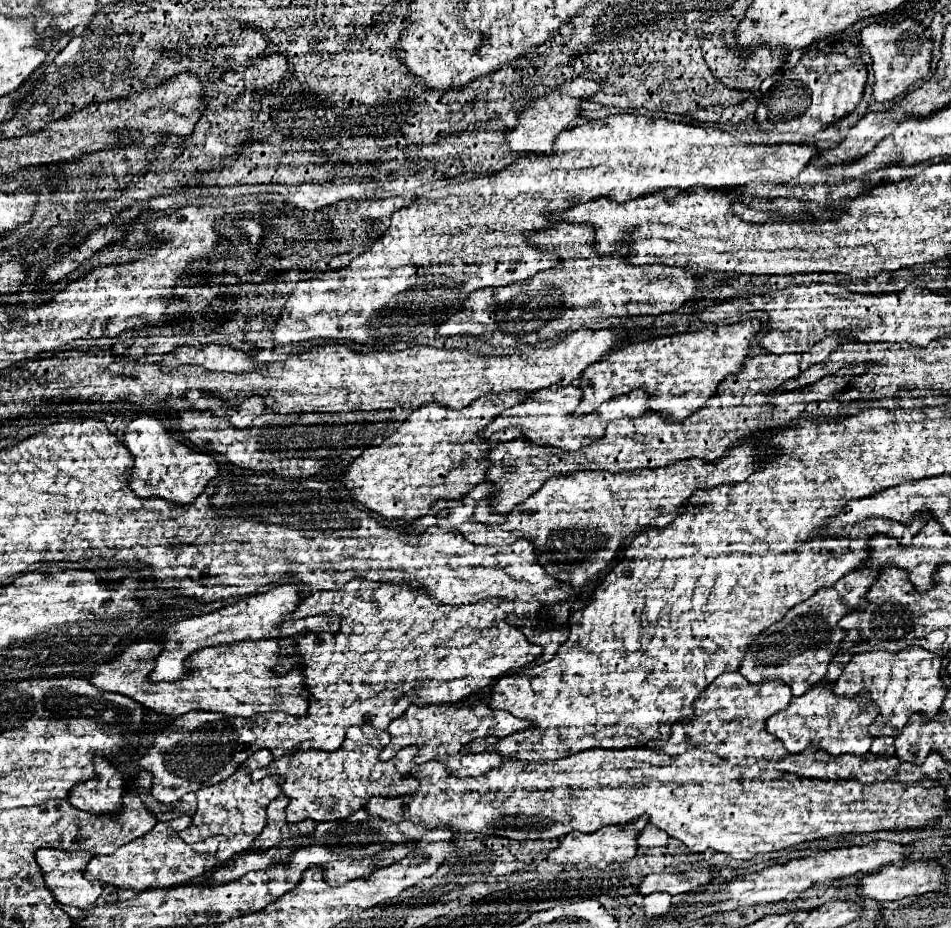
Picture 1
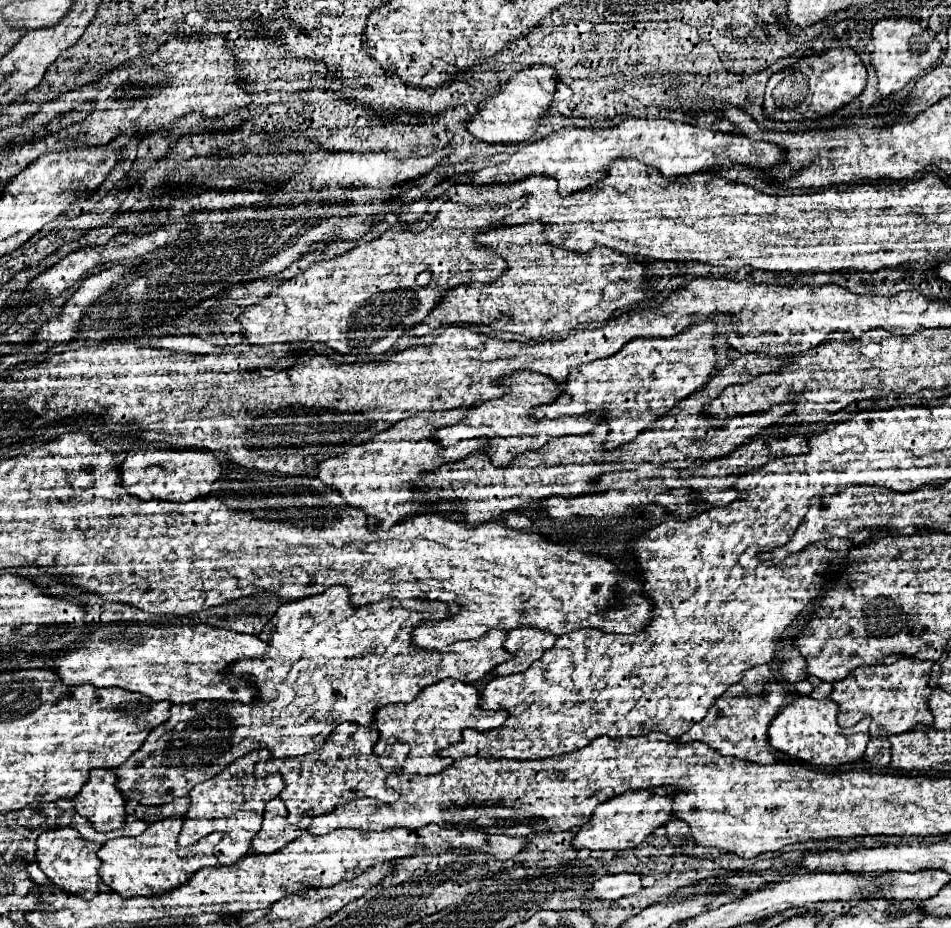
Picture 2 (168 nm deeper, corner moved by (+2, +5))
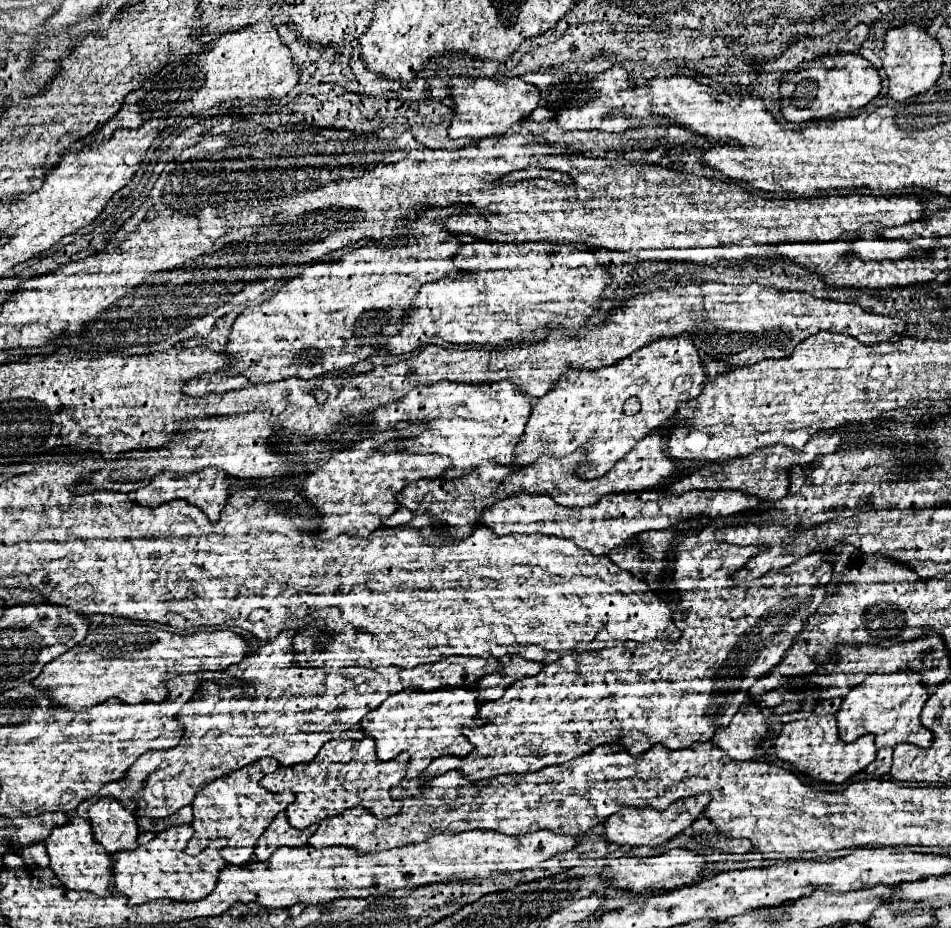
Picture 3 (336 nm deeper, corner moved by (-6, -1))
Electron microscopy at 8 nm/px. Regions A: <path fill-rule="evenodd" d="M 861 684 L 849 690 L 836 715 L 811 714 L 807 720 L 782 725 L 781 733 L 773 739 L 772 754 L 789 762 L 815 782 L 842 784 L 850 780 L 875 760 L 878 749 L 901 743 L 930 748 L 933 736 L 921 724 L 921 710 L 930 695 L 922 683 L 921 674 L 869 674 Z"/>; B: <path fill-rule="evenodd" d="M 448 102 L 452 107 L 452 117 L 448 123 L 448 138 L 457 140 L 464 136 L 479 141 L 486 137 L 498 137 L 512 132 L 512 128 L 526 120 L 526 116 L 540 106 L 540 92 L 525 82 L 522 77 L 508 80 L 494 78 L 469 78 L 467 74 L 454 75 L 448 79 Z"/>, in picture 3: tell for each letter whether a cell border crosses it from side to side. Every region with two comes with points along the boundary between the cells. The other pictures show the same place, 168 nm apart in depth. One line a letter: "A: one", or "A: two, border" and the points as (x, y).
A: two, border (836, 715), (837, 734), (840, 739), (850, 742), (865, 733), (870, 733), (878, 748)
B: one

